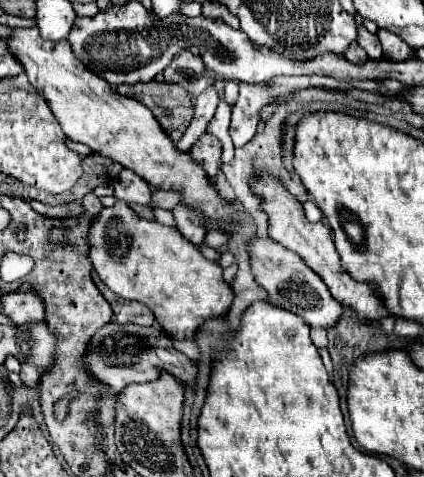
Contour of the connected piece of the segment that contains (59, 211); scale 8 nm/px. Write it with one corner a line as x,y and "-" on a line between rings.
32,200
30,206
38,214
48,216
48,218
68,218
70,216
70,208
68,206
48,206
48,204
42,204
42,202
36,202
36,200

